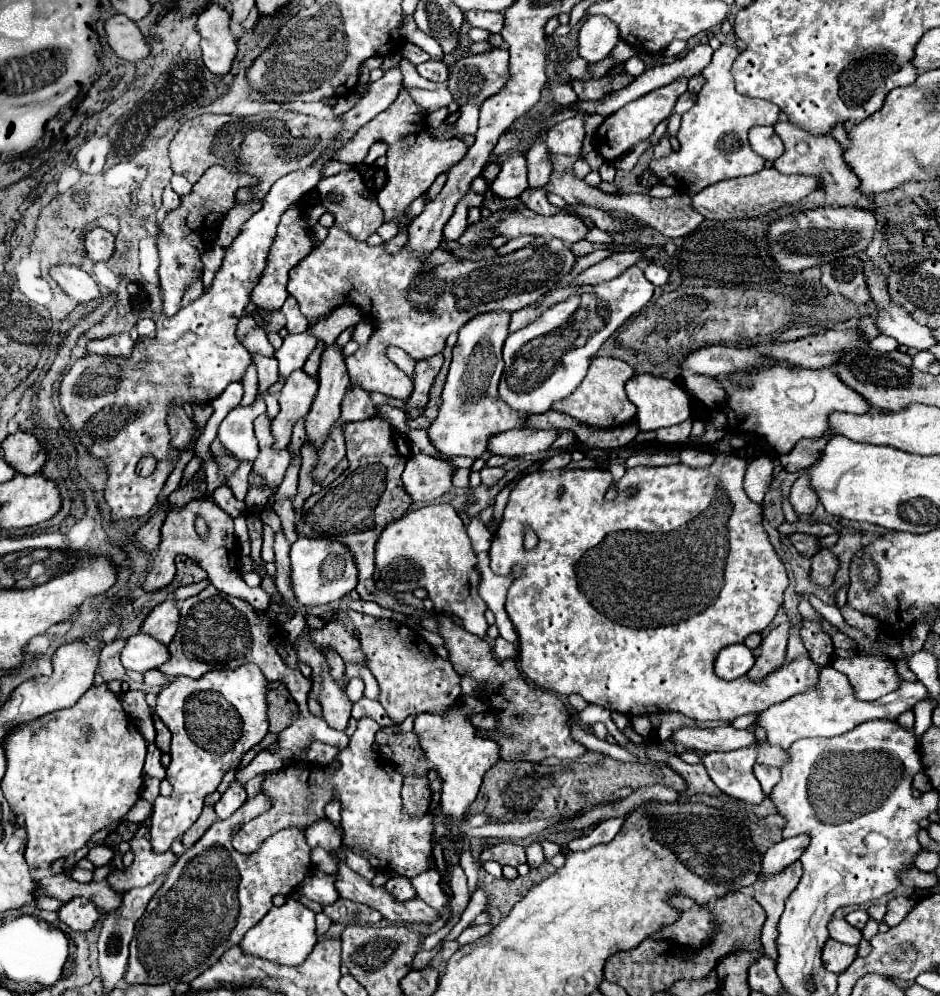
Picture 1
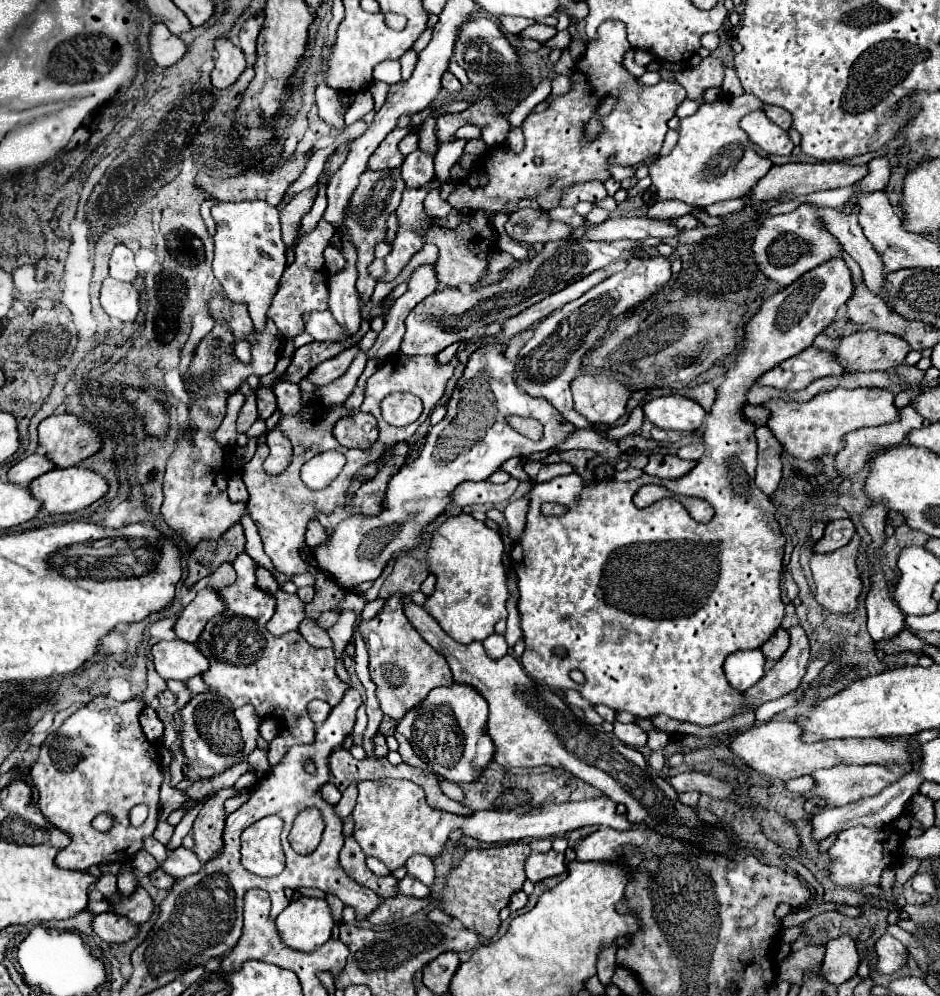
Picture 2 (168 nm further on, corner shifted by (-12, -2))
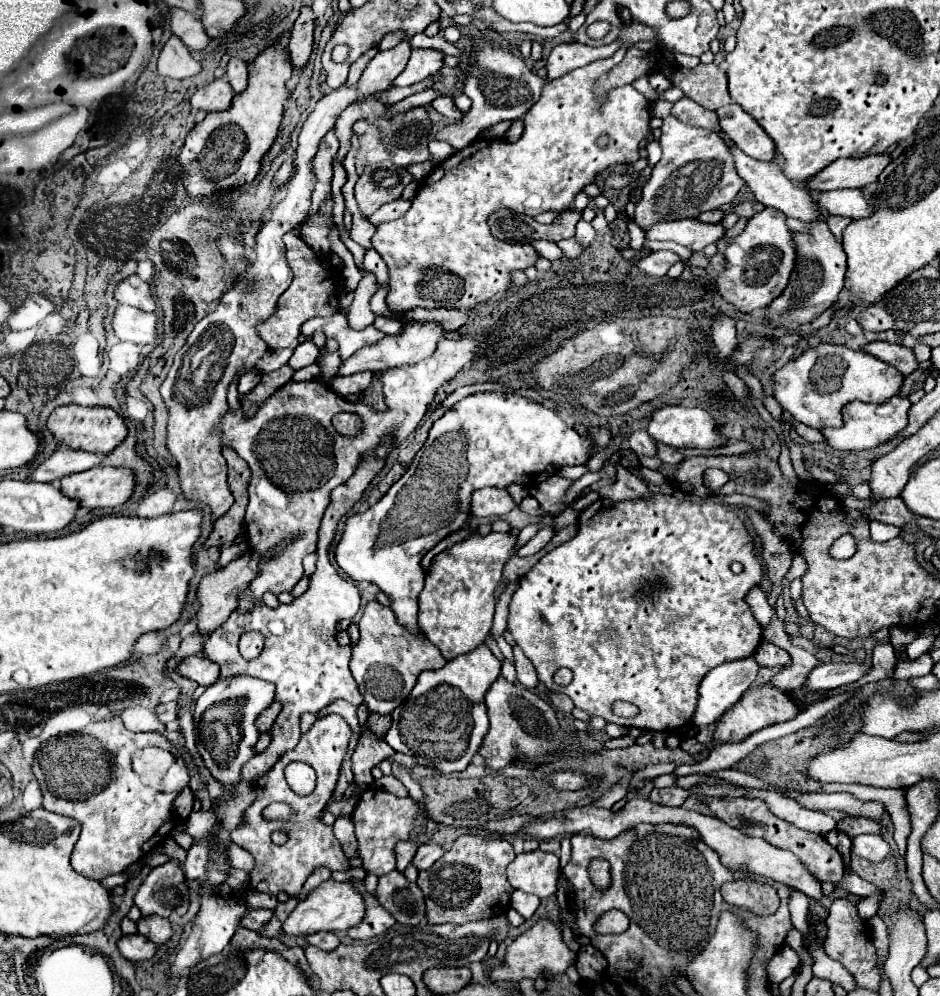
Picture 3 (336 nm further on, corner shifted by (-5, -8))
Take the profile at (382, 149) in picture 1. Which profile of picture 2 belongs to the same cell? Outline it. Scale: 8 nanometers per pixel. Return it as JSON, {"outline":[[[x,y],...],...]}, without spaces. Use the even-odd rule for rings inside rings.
{"outline":[[[409,133],[398,144],[399,151],[407,156],[418,149],[419,137],[415,133]]]}

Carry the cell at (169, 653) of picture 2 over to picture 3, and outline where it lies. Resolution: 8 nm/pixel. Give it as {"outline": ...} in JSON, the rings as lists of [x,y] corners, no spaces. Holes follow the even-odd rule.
{"outline":[[[190,656],[186,658],[180,666],[178,672],[184,678],[190,678],[194,682],[198,682],[200,686],[208,686],[214,684],[220,678],[220,666],[208,658],[200,658],[200,656]]]}

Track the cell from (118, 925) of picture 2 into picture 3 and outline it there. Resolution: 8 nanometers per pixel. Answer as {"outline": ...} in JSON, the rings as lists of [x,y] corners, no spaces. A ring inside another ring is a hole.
{"outline":[[[136,934],[136,936],[122,936],[118,942],[118,950],[130,962],[144,962],[144,960],[152,960],[158,948],[142,934]]]}

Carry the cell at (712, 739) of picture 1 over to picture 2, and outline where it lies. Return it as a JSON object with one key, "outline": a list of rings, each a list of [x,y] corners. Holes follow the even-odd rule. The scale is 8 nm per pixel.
{"outline":[[[771,720],[763,726],[755,726],[747,732],[741,732],[729,744],[731,752],[741,758],[747,766],[755,768],[759,774],[777,778],[777,780],[791,780],[805,774],[811,774],[823,766],[835,766],[839,762],[849,764],[885,764],[885,762],[903,762],[911,764],[907,754],[907,740],[881,740],[881,738],[863,738],[863,740],[821,740],[815,744],[805,744],[799,740],[801,728],[793,722],[785,720]]]}

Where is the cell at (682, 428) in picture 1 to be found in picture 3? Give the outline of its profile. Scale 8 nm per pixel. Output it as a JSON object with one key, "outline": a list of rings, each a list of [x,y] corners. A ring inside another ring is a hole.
{"outline":[[[638,430],[632,432],[624,444],[624,448],[630,448],[634,454],[638,456],[656,456],[656,442],[652,440],[652,436],[646,430]]]}

